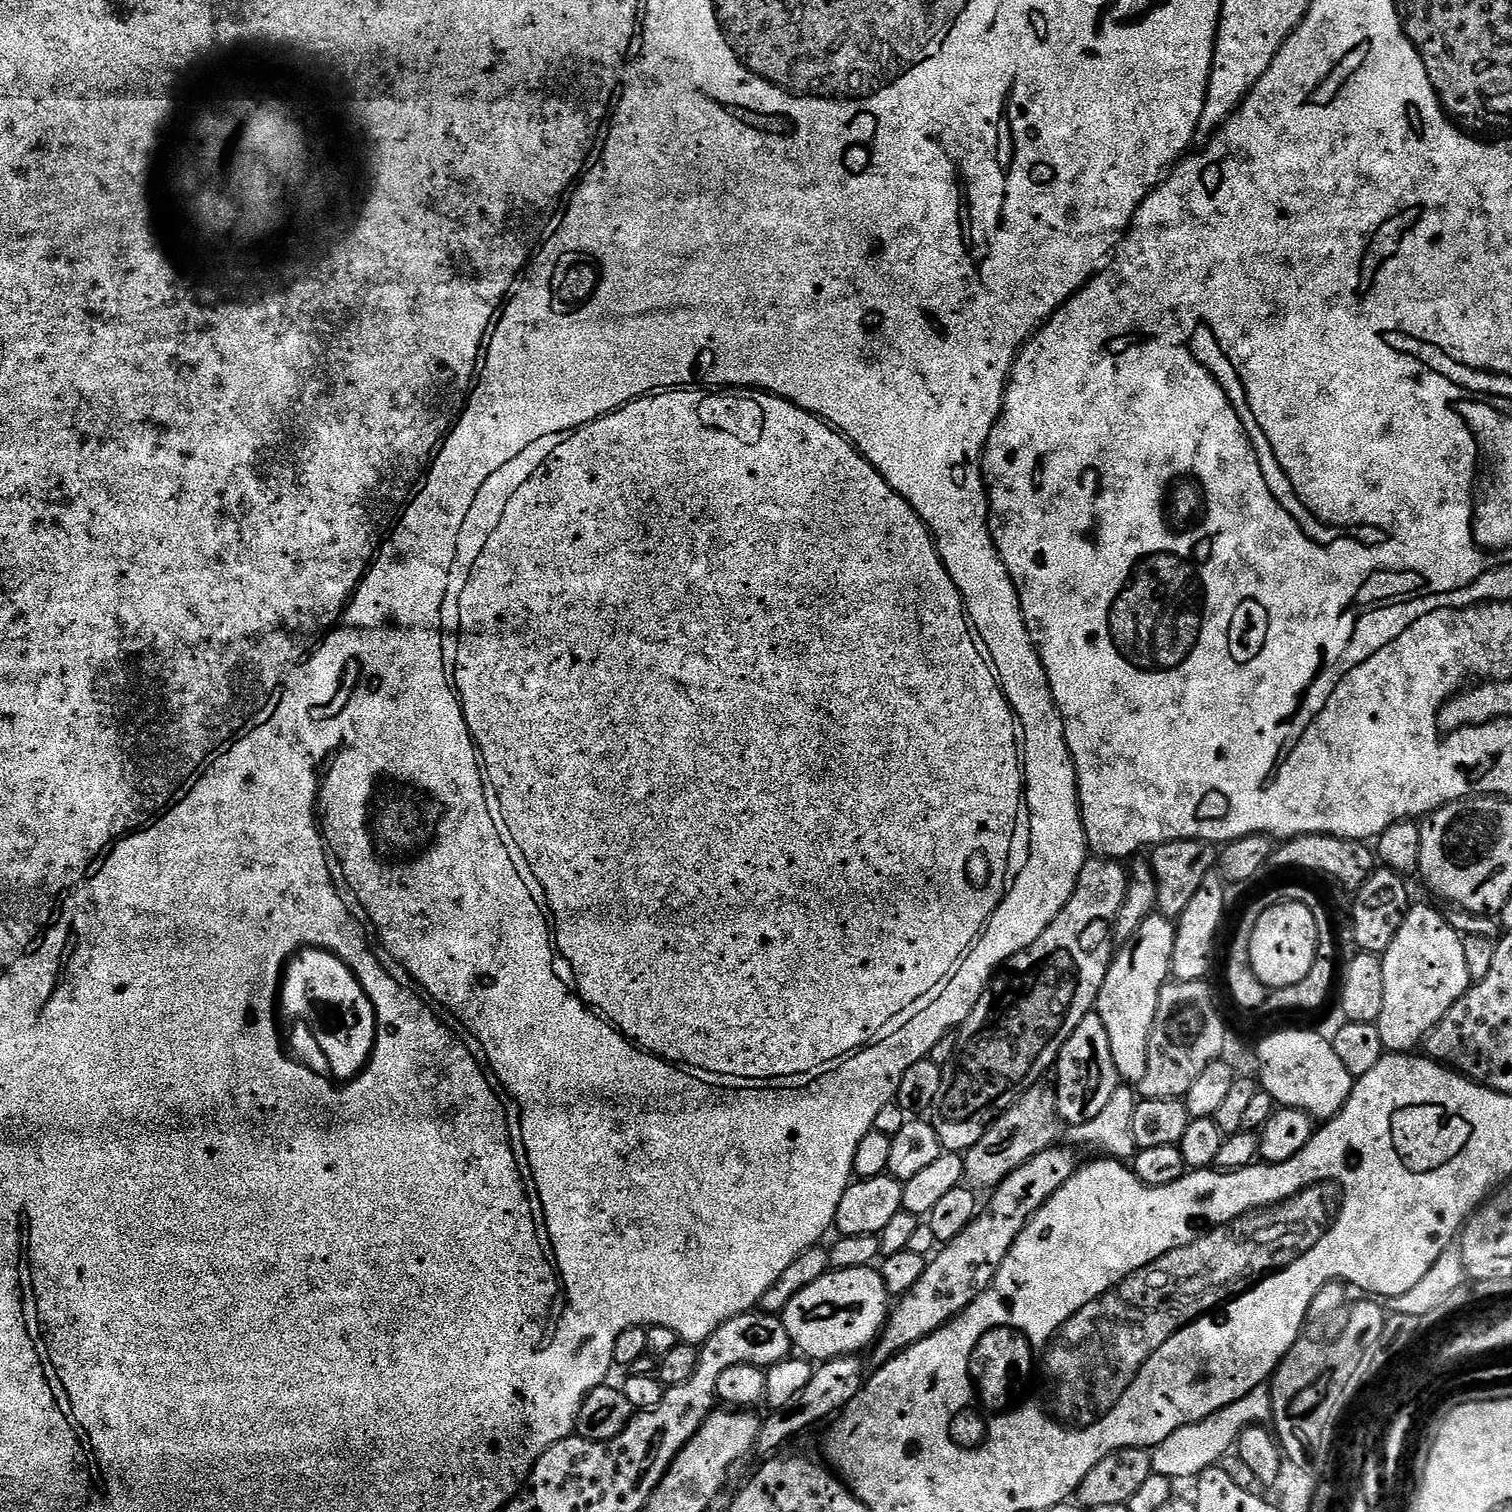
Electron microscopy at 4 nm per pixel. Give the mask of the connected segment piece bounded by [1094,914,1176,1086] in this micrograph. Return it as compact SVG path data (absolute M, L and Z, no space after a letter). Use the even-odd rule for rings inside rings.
M1151 914L1128 942L1113 955L1112 965L1096 999L1094 1010L1110 1034L1110 1054L1114 1054L1116 1075L1125 1085L1139 1086L1146 1078L1146 1062L1154 1014L1160 1001L1160 987L1169 983L1174 954L1175 925L1165 916Z

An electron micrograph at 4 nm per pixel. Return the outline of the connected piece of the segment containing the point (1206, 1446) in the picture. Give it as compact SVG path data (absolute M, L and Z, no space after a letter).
M1267 1383L1260 1384L1250 1394L1238 1398L1230 1406L1210 1414L1204 1420L1190 1426L1182 1426L1166 1438L1166 1442L1157 1444L1151 1449L1152 1471L1155 1475L1164 1476L1167 1480L1191 1481L1202 1475L1207 1468L1215 1468L1237 1447L1240 1436L1253 1426L1264 1426L1272 1419L1272 1389Z

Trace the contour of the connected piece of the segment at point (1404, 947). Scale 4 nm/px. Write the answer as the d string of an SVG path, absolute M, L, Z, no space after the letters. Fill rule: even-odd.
M1413 903L1402 930L1382 954L1382 1014L1376 1019L1382 1046L1392 1054L1408 1054L1421 1047L1422 1041L1442 1018L1468 993L1472 984L1466 970L1466 950L1459 932L1448 924L1447 915L1435 912L1428 904Z

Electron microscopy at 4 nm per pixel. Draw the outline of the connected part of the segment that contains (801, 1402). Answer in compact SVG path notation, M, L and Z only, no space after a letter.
M859 1355L837 1356L834 1360L825 1360L819 1366L813 1367L810 1382L786 1406L769 1411L763 1417L760 1433L756 1439L755 1451L776 1454L781 1451L787 1440L803 1434L807 1428L815 1426L819 1420L835 1417L844 1411L845 1406L851 1402L866 1383L866 1371Z

